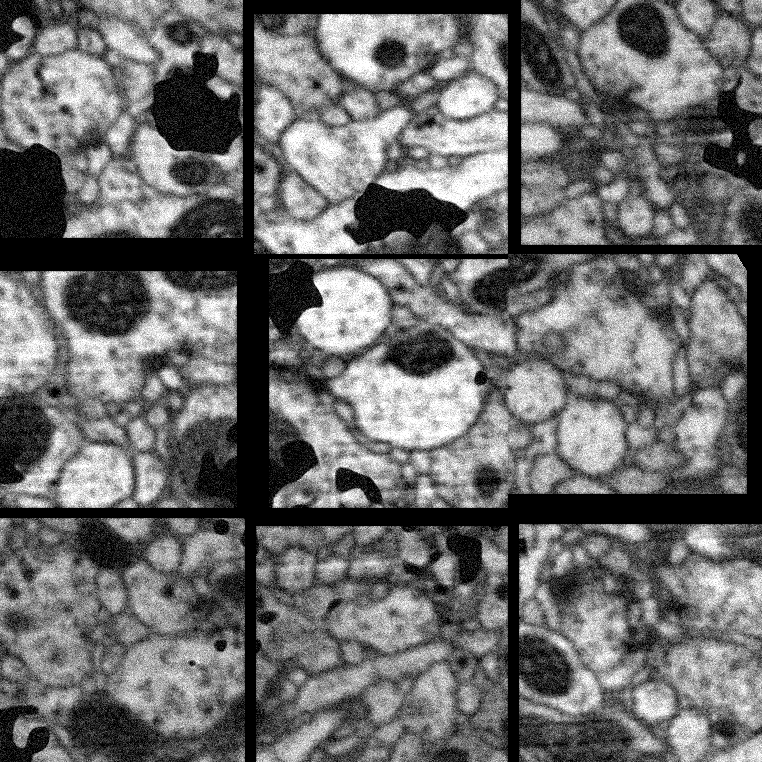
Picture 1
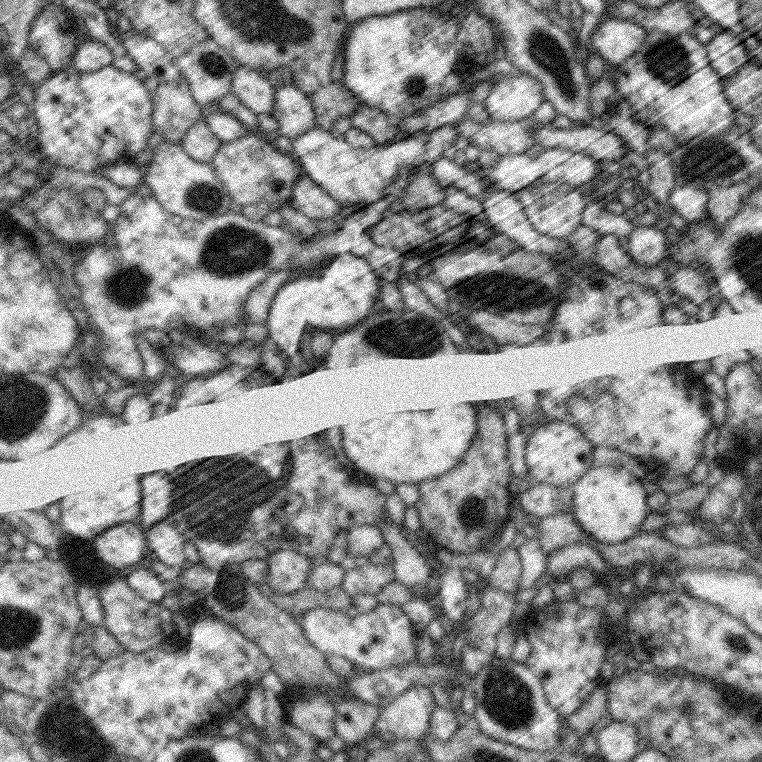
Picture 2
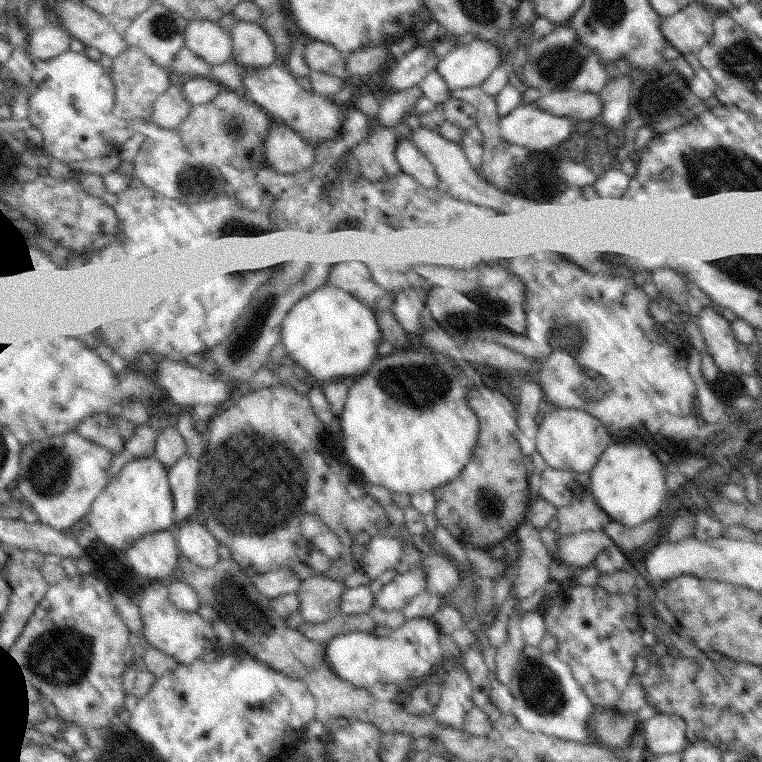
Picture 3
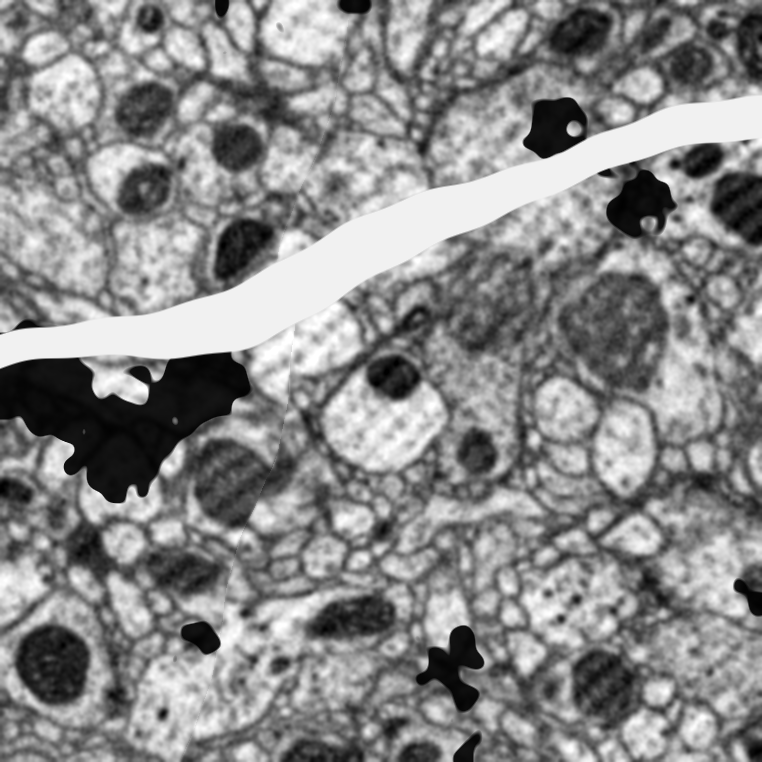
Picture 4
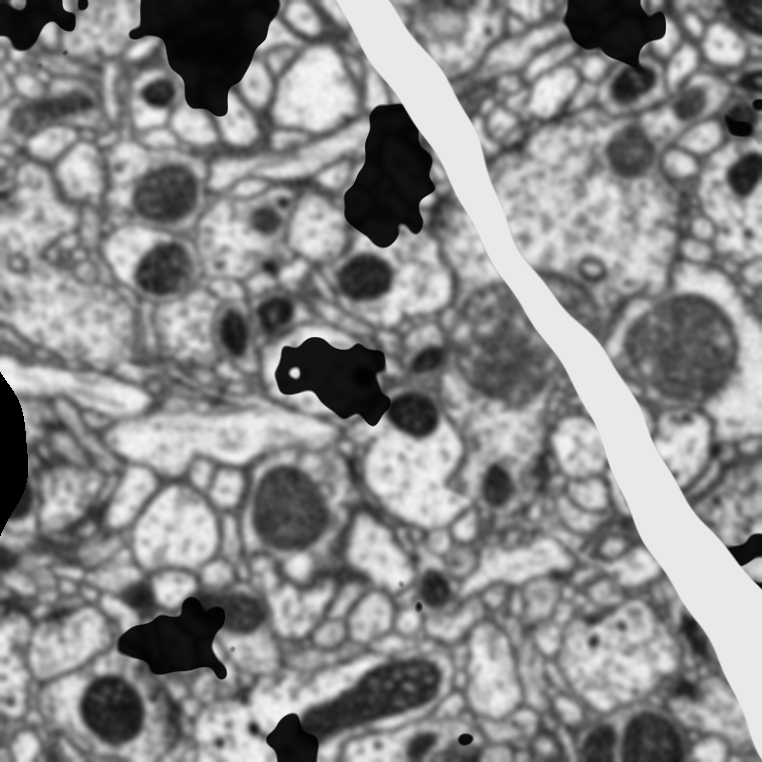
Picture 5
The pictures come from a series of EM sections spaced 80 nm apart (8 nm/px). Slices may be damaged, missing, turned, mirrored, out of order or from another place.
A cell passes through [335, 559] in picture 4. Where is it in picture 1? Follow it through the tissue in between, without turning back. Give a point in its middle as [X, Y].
[295, 572]

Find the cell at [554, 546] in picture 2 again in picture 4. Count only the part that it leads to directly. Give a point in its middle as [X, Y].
[559, 485]

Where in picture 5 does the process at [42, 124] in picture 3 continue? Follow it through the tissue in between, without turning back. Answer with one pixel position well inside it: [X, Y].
[81, 175]

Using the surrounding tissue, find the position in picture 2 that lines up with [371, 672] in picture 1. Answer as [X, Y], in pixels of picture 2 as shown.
[349, 685]

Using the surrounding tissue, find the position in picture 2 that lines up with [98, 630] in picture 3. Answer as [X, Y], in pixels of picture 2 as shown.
[51, 609]

